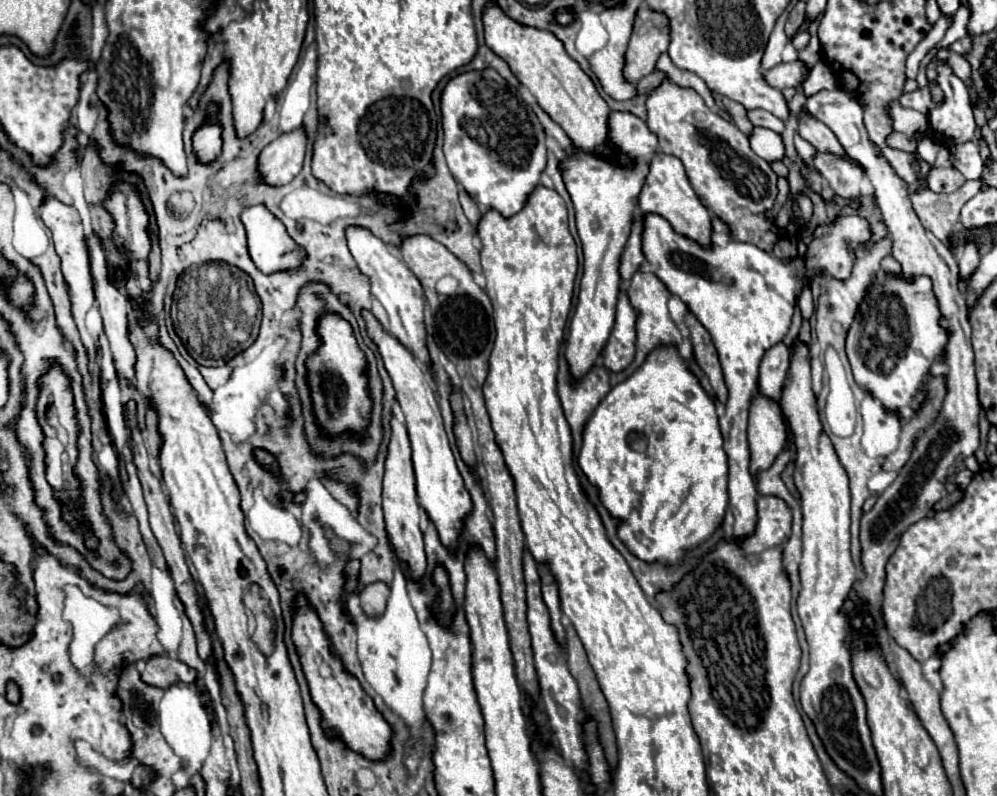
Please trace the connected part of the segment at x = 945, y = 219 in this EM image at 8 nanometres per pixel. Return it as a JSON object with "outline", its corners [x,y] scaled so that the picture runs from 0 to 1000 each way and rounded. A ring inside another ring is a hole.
{"outline":[[[971,226],[955,244],[939,244],[935,239],[929,239],[925,244],[913,244],[913,251],[927,286],[933,289],[949,309],[953,309],[953,286],[961,281],[963,261],[981,241],[983,229]]]}

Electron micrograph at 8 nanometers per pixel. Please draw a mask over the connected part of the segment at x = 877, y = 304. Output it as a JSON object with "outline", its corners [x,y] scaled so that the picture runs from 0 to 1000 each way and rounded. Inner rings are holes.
{"outline":[[[889,347],[871,364],[851,415],[849,442],[857,477],[875,492],[887,513],[901,515],[903,510],[913,510],[927,485],[927,472],[951,427],[941,402],[943,392],[935,369],[935,354],[929,347],[921,347],[915,357],[909,349]]]}

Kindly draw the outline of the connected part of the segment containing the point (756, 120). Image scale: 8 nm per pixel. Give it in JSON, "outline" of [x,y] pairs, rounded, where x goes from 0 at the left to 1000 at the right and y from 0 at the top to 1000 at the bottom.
{"outline":[[[758,136],[758,138],[750,138],[748,143],[750,143],[750,151],[752,151],[756,158],[772,161],[772,163],[776,163],[776,166],[780,166],[780,168],[786,166],[786,153],[784,153],[782,148],[778,148],[776,143],[768,141],[768,138]]]}

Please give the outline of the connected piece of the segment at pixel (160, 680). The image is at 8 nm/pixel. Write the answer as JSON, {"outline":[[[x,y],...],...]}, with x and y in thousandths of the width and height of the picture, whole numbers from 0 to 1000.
{"outline":[[[164,824],[150,827],[142,839],[142,854],[150,862],[169,864],[177,857],[191,859],[197,854],[197,842],[185,834],[183,829],[171,829]]]}

